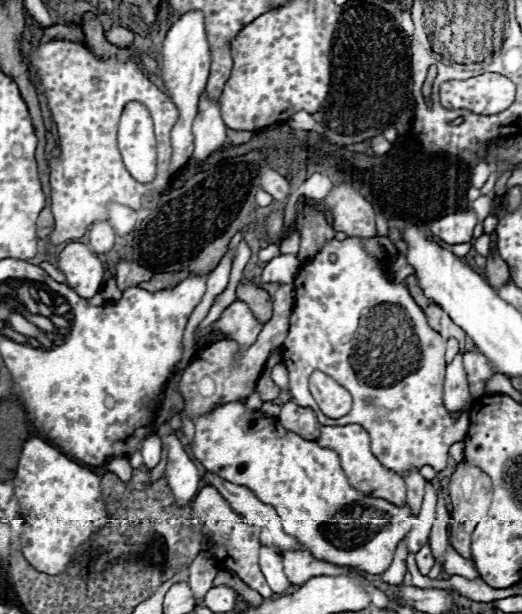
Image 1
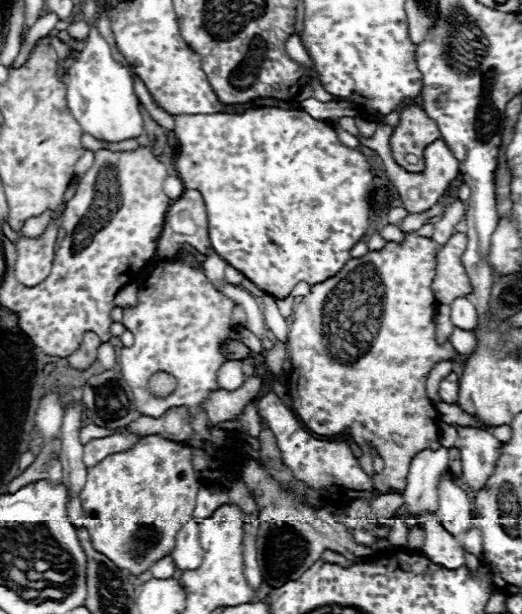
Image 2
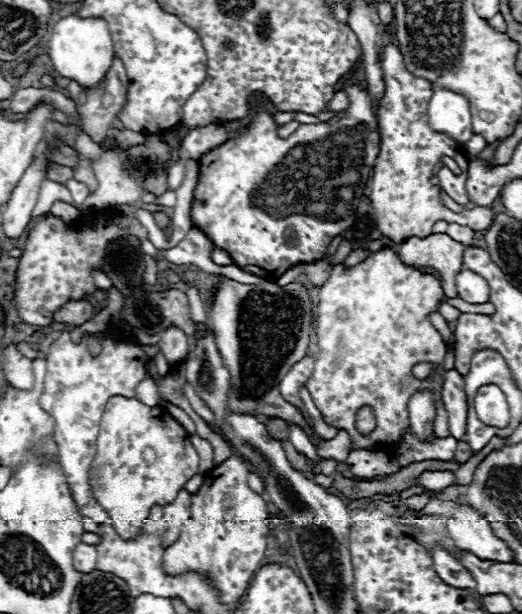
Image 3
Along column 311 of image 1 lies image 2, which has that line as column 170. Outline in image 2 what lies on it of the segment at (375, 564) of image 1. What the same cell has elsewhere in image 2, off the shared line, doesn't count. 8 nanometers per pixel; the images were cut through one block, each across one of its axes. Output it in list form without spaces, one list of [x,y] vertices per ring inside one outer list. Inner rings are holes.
[[[148,434],[132,448],[114,452],[96,466],[88,468],[88,480],[80,494],[82,510],[86,514],[84,526],[98,552],[106,554],[116,566],[122,566],[132,574],[142,574],[164,554],[172,552],[178,530],[192,518],[196,494],[198,478],[192,466],[192,450],[184,444],[166,440],[160,434]]]

